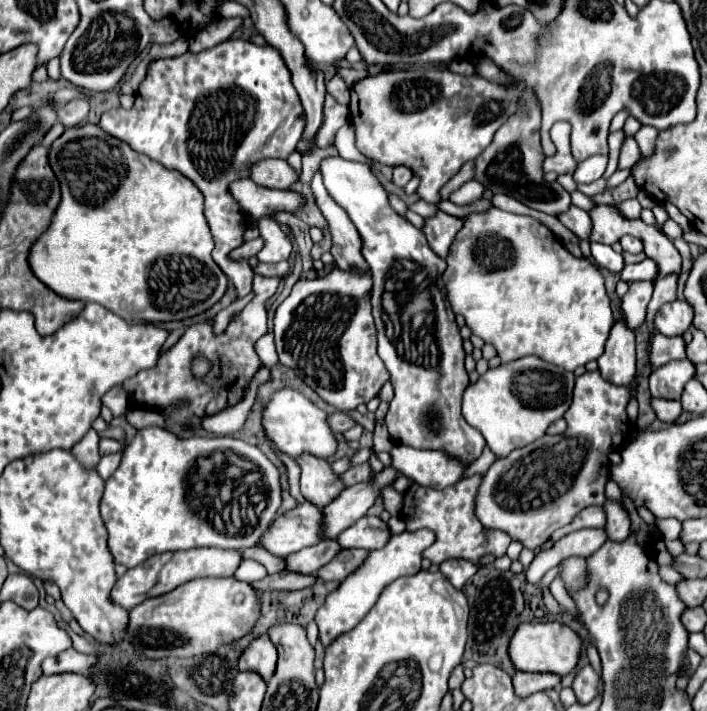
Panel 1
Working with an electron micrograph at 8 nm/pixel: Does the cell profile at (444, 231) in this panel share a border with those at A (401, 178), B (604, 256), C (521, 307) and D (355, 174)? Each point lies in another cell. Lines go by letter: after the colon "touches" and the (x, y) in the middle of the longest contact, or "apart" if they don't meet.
A: apart
B: apart
C: touches (454, 238)
D: touches (430, 246)

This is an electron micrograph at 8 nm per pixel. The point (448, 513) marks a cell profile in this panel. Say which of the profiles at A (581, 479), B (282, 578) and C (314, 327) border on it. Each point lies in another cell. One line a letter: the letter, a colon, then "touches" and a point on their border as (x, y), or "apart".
A: touches (480, 520)
B: apart
C: apart

